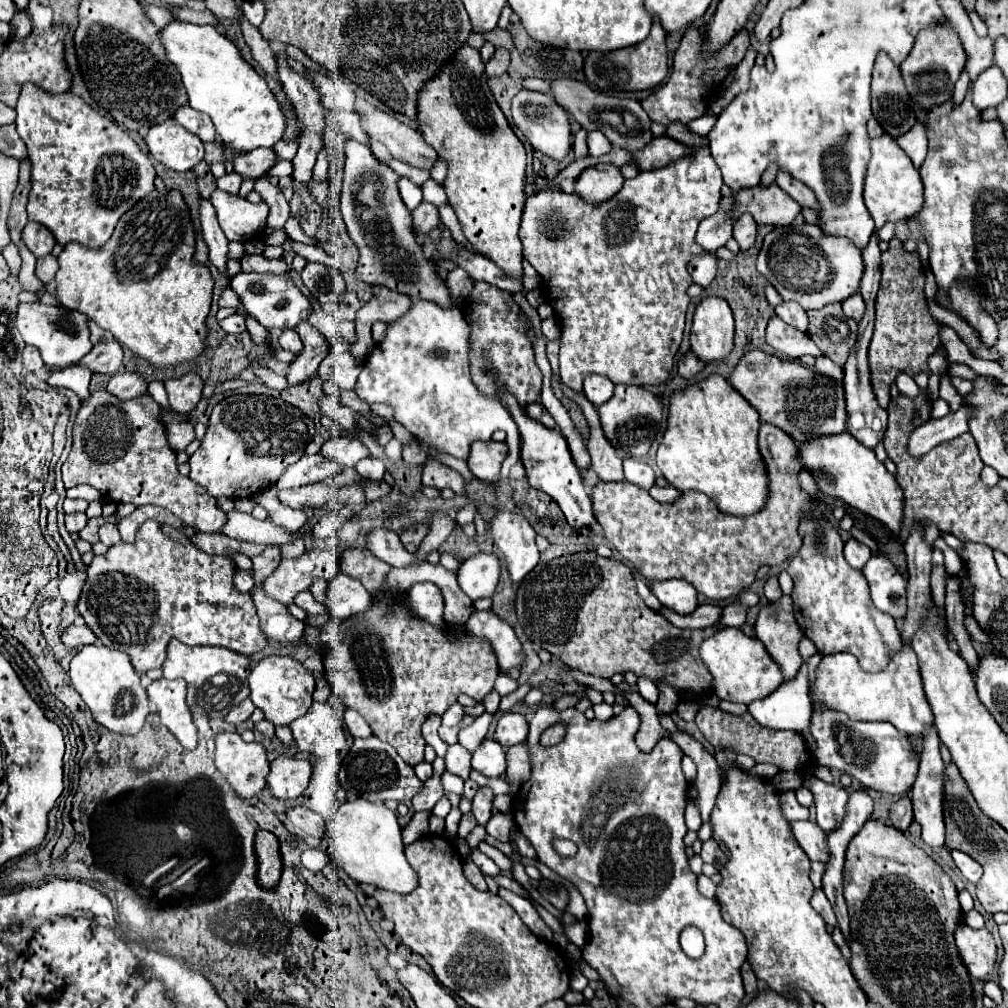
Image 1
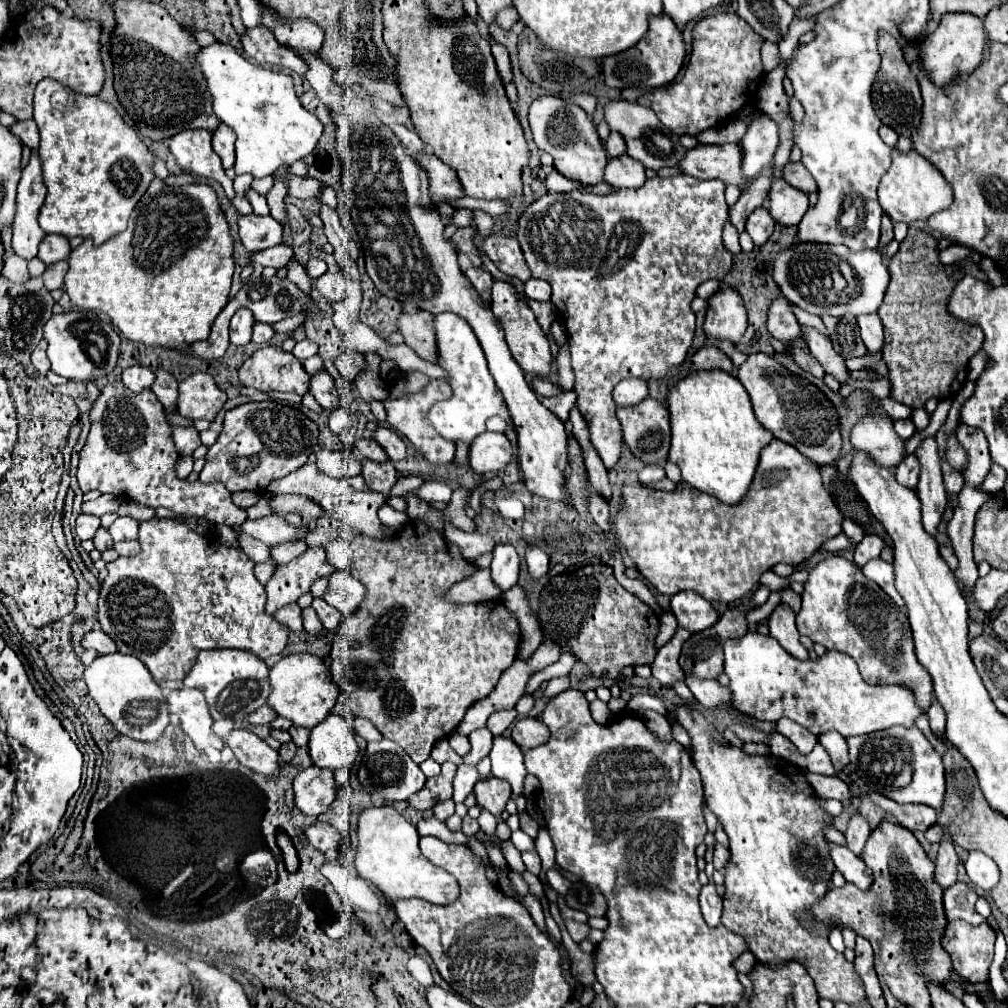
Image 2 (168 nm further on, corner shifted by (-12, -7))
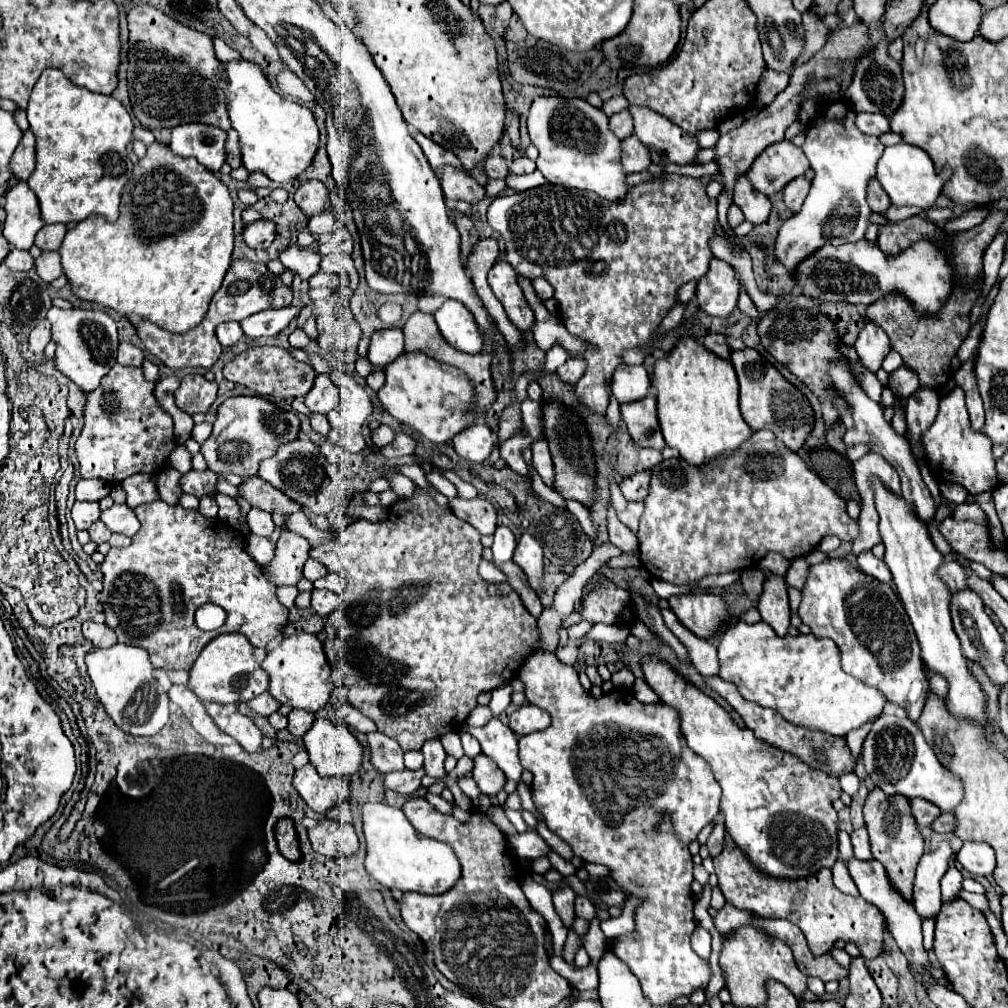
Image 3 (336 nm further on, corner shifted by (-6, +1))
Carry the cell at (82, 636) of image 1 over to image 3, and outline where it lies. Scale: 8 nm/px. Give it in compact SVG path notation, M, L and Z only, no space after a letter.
M93 620L83 622L83 636L87 640L91 640L93 646L95 646L95 642L101 642L101 644L115 644L117 642L115 632L111 628L107 628L105 624L97 624Z

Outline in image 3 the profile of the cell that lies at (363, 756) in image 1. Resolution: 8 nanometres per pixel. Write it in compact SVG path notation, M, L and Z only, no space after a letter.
M371 732L371 734L367 734L367 742L369 742L371 764L377 768L379 774L385 776L389 772L405 770L403 750L397 744L397 740L393 740L381 732Z

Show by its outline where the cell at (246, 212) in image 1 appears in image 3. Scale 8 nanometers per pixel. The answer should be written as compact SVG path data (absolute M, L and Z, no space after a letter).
M261 218L243 228L243 240L249 248L267 248L275 240L275 222Z

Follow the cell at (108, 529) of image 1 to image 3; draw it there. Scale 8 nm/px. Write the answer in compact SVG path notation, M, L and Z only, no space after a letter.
M113 504L109 510L101 512L101 520L115 534L133 536L139 530L139 520L127 504Z

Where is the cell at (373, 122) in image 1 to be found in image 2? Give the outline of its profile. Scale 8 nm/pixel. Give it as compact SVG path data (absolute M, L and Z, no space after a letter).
M423 154L419 162L429 174L429 190L435 202L453 202L465 196L457 172L451 166L447 166L433 154Z

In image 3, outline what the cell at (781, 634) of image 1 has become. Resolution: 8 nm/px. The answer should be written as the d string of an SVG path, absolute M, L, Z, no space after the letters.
M769 576L765 580L757 608L763 622L767 622L779 636L787 636L791 610L787 600L787 584L781 576Z

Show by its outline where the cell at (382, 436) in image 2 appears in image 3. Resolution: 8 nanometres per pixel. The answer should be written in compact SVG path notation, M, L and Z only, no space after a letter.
M397 432L397 434L395 434L395 440L393 440L389 446L385 446L385 448L381 450L381 454L387 456L387 458L393 458L393 456L413 454L413 450L415 450L415 440L413 440L411 436L407 436L405 432Z

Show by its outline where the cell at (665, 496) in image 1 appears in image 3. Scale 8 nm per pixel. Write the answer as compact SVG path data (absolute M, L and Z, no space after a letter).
M649 470L637 472L623 480L623 492L627 501L644 500L648 495L651 474Z

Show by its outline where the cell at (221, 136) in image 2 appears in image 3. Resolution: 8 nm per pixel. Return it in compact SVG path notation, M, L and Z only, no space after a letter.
M231 128L227 130L227 142L225 142L225 162L231 166L231 168L239 168L241 162L239 162L239 138L237 138L237 132Z

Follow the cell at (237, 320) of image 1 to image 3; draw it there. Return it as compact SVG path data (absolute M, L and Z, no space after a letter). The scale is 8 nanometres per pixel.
M279 308L279 310L265 310L259 314L253 314L251 318L241 320L241 328L245 336L249 338L259 338L259 336L275 336L279 334L297 314L301 308Z

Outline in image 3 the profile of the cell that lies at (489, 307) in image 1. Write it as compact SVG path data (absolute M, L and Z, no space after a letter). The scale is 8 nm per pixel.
M503 260L495 262L489 274L489 286L497 300L503 304L509 320L517 326L517 330L521 334L529 334L535 324L535 316L517 284L515 270Z

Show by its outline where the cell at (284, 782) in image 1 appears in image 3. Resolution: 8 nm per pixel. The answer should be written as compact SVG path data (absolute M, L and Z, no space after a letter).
M305 764L303 768L295 770L293 786L315 812L325 812L341 798L349 796L349 780L319 776L313 764Z

